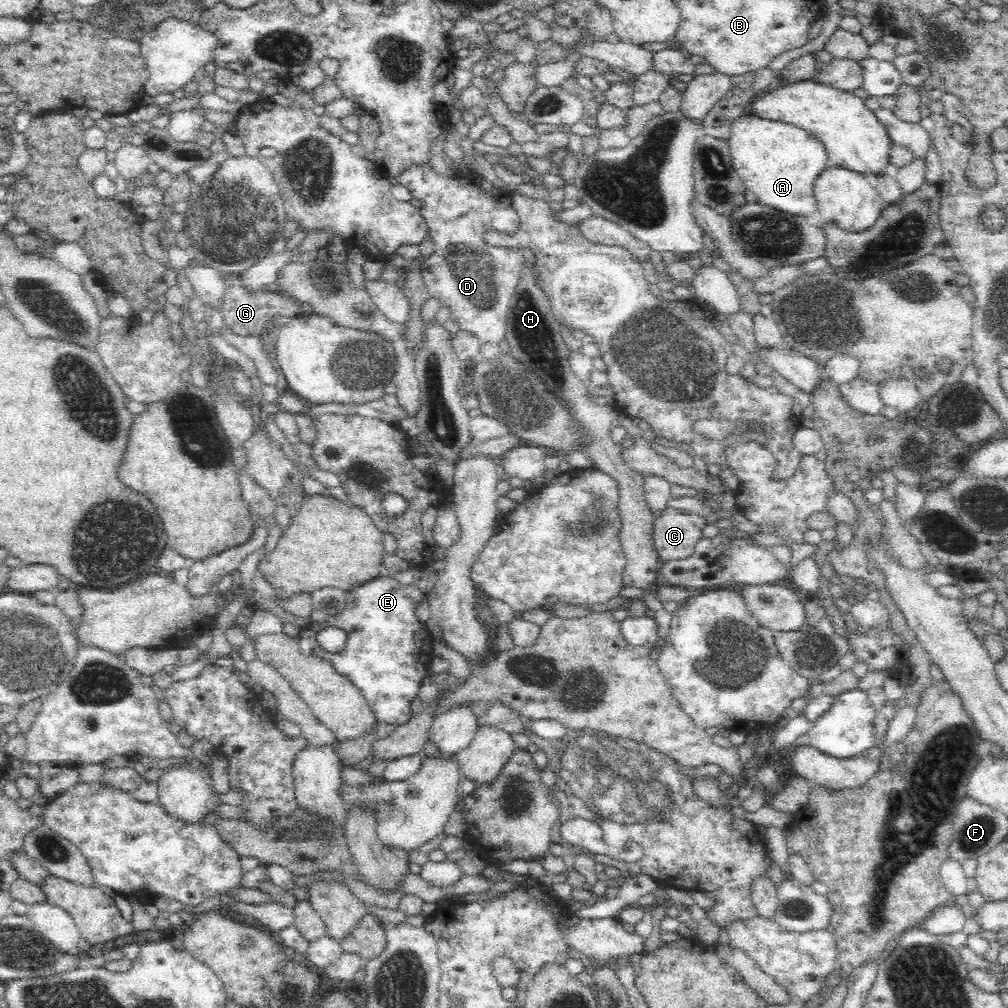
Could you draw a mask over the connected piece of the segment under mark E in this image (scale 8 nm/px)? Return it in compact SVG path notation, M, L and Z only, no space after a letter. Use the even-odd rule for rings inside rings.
M384 572L378 578L374 578L372 582L346 592L345 596L347 598L346 609L336 614L335 617L328 618L327 622L329 626L344 630L346 633L345 645L336 652L324 650L318 644L316 635L318 631L324 630L326 625L318 626L314 622L308 627L302 628L299 636L295 638L300 654L306 658L313 656L314 658L327 660L337 674L347 678L360 691L379 723L386 722L386 724L402 726L413 716L410 704L418 696L422 680L428 676L430 662L433 655L435 655L435 640L432 633L426 626L427 624L420 622L418 616L416 616L416 608L422 602L427 603L428 595L421 589L419 590L413 583L401 584L396 579L386 576Z

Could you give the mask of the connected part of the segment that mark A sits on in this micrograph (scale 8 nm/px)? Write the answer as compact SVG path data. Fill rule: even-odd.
M748 113L734 120L727 139L732 165L738 171L747 190L753 191L760 204L771 206L796 216L808 216L817 210L814 184L823 170L828 167L826 148L814 136L790 124L778 120L760 118Z

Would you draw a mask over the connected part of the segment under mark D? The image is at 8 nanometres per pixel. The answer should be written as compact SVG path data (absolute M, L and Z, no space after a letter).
M428 163L408 168L396 177L396 182L408 187L412 191L412 196L421 200L420 212L435 244L433 253L428 257L422 257L423 282L429 295L436 298L441 306L446 306L450 310L449 318L458 325L459 330L474 336L480 346L500 346L500 342L504 342L505 338L509 300L518 284L520 269L525 262L520 250L490 246L483 239L483 234L492 230L502 234L514 234L518 230L520 219L511 207L509 192L495 187L479 174L440 176Z

